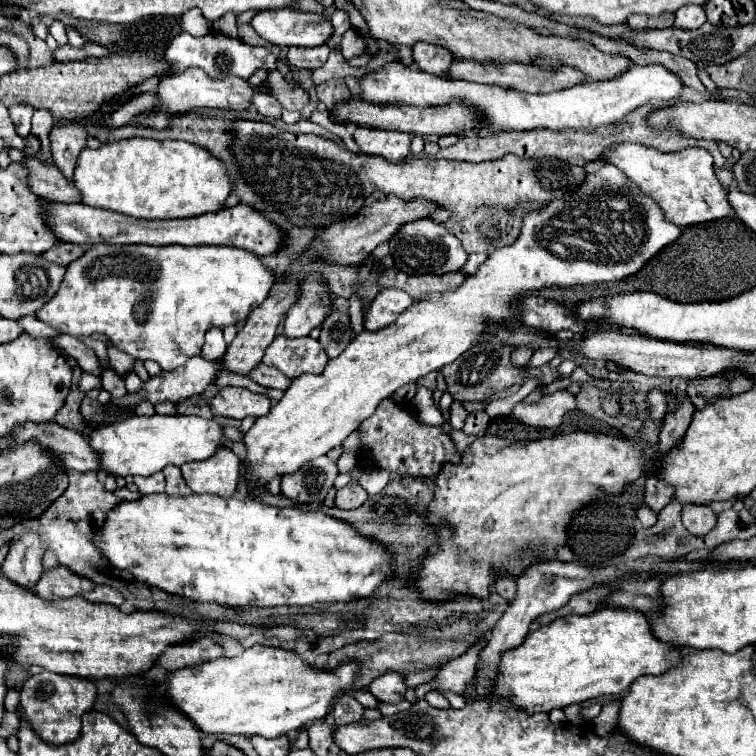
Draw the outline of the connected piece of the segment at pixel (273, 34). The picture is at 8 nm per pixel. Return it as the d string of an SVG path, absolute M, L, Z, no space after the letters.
M291 8L257 12L251 26L263 40L281 48L313 48L325 44L333 34L333 26L327 18L301 10L291 12Z

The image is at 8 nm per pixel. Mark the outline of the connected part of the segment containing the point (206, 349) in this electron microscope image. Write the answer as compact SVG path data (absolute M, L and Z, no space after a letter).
M211 328L205 334L205 344L203 344L203 356L209 360L217 360L227 352L227 342L223 340L223 332L219 328Z

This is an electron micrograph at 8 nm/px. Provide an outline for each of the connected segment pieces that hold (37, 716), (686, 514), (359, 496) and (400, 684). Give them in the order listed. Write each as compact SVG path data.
M41 672L31 676L21 690L21 706L19 716L45 740L47 744L67 744L79 736L81 716L93 708L97 688L91 680L79 676L65 676L55 672Z
M685 504L683 506L683 526L695 534L703 536L715 526L717 514L709 506L699 506L699 504Z
M349 482L345 488L337 490L335 506L345 508L345 510L353 510L353 508L363 506L365 500L367 500L367 492L357 482Z
M387 672L379 678L375 678L375 682L369 684L371 694L375 698L379 698L379 702L387 702L387 704L399 704L403 702L403 694L407 692L405 686L405 678L397 672Z

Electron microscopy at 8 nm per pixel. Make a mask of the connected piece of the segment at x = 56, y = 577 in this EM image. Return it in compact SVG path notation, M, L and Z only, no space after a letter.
M61 564L45 570L35 584L35 592L43 598L71 598L91 588L93 582L89 578L79 576L71 568Z

